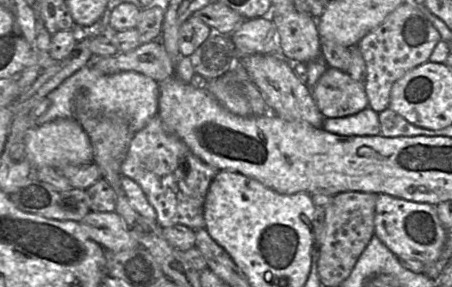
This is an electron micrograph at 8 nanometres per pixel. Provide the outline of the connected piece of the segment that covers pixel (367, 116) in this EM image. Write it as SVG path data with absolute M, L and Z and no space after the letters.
M369 106L351 116L325 118L322 129L343 136L376 136L381 132L378 113Z

